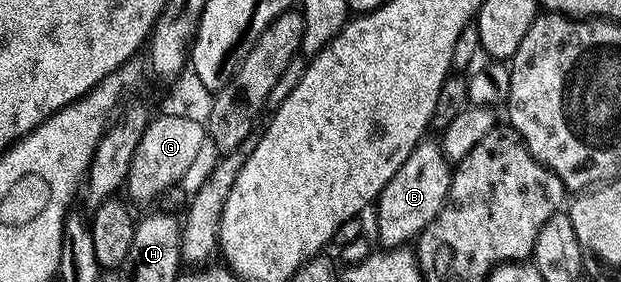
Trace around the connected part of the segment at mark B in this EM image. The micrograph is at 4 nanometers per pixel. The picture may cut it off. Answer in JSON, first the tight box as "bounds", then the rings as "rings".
{"bounds":[381,141,451,241],"rings":[[[422,141],[417,148],[403,161],[403,165],[387,181],[381,190],[381,235],[389,241],[405,241],[405,238],[420,235],[429,222],[441,212],[445,200],[449,198],[449,180],[451,178],[451,163],[445,160],[446,152],[440,142]]]}

